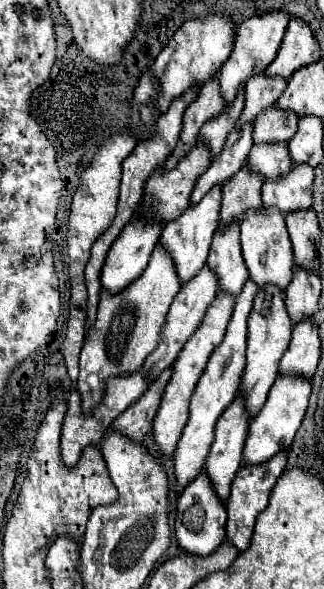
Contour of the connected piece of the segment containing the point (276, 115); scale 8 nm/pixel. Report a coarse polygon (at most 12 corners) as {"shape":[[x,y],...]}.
{"shape":[[286,111],[262,113],[254,143],[286,143],[298,127]]}

